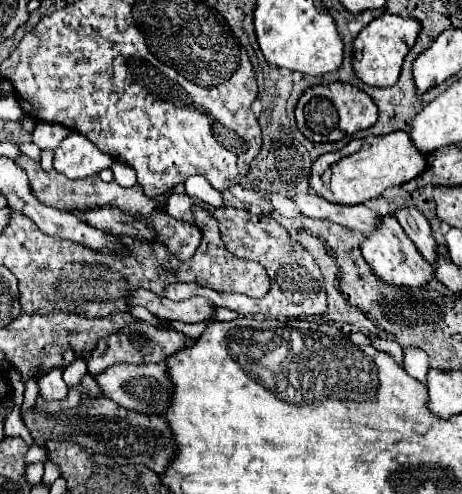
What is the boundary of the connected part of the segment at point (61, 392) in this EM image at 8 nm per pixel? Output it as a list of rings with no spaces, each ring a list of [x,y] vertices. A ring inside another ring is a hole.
[[[59,369],[49,371],[49,373],[43,375],[43,379],[39,379],[37,383],[39,383],[39,389],[41,389],[41,397],[43,397],[45,401],[61,401],[61,399],[65,399],[65,395],[67,395],[67,385],[65,385]]]

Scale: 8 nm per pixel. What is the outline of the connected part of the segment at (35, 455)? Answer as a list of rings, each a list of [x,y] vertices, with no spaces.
[[[33,445],[29,451],[27,451],[27,455],[25,455],[25,465],[31,465],[31,463],[37,463],[37,461],[47,461],[47,453],[45,453],[45,449],[43,447],[37,447],[37,445]]]

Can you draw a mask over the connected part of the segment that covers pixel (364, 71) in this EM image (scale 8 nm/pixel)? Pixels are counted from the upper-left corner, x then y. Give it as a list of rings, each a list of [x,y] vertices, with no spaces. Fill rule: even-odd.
[[[383,13],[377,19],[373,19],[355,39],[353,47],[353,69],[363,83],[371,87],[391,87],[397,83],[401,65],[409,49],[415,45],[417,37],[421,33],[421,23],[417,19],[403,19],[399,15]]]

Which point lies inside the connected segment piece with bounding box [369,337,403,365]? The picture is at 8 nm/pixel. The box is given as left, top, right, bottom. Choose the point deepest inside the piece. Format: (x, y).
(391, 347)

